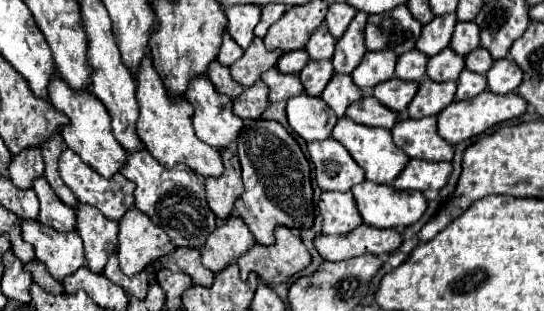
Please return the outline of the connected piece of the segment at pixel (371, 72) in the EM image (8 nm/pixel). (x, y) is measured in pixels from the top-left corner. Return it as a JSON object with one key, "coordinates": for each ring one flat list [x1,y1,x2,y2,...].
{"coordinates":[[366,52,362,62,354,68,352,80,358,88,374,88,380,82,386,82,394,76,396,56,390,52]]}

